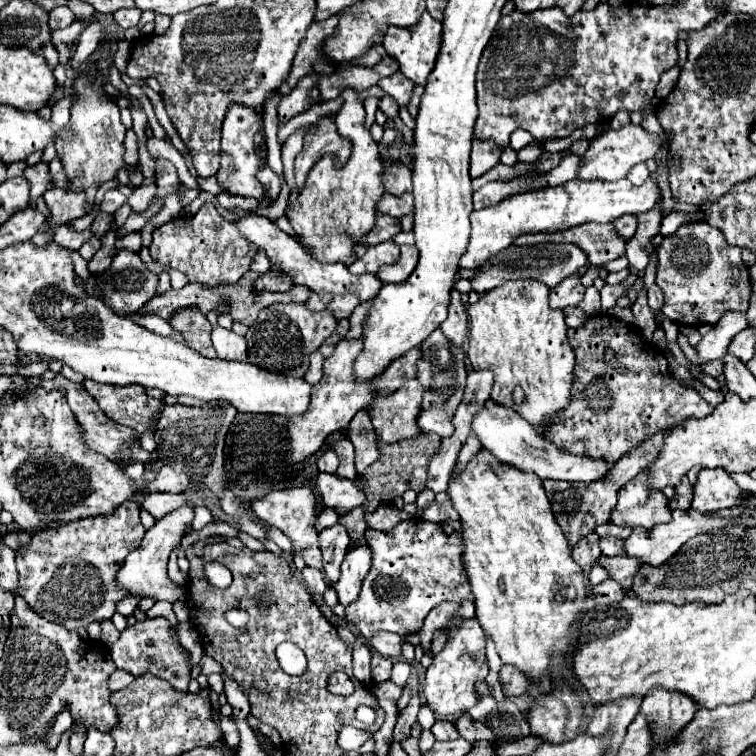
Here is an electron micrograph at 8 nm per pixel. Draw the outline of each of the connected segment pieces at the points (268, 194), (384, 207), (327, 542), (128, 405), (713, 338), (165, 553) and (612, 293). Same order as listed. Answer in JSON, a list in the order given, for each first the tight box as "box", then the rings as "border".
[{"box":[257,166,281,207],"border":[[[265,166],[263,170],[257,172],[257,178],[261,184],[265,184],[265,198],[259,202],[260,207],[268,207],[270,202],[274,202],[279,196],[279,190],[281,190],[281,178],[269,168]]]},{"box":[379,194,415,218],"border":[[[383,194],[379,206],[379,212],[389,214],[393,218],[403,218],[407,214],[413,214],[415,204],[413,204],[413,194],[403,194],[403,196],[391,196],[391,194]]]},{"box":[319,522,349,582],"border":[[[337,522],[331,528],[325,528],[319,532],[321,550],[323,550],[323,566],[327,572],[327,578],[331,582],[337,582],[339,578],[339,566],[347,554],[349,548],[349,534],[347,530]]]},{"box":[83,380,165,439],"border":[[[85,380],[83,386],[97,400],[101,410],[111,420],[135,428],[139,439],[141,438],[141,432],[151,426],[149,418],[151,416],[159,418],[163,406],[165,406],[161,400],[149,398],[145,388],[137,386],[137,384],[111,386],[111,384],[99,384],[99,382],[93,382],[93,380]]]},{"box":[695,312,749,362],"border":[[[729,312],[725,314],[725,318],[721,318],[721,322],[717,322],[713,326],[711,332],[707,332],[703,336],[703,340],[695,346],[701,360],[709,362],[709,360],[721,360],[729,348],[729,342],[733,340],[735,334],[739,334],[741,330],[749,328],[749,320],[745,314],[737,314],[737,312]]]},{"box":[117,506,193,602],"border":[[[189,506],[177,508],[177,510],[169,512],[167,516],[163,516],[161,520],[157,520],[157,524],[145,532],[141,546],[125,558],[125,564],[117,572],[117,586],[125,588],[125,592],[131,596],[151,598],[153,602],[159,602],[159,600],[173,602],[173,600],[181,598],[185,592],[169,580],[167,560],[169,560],[173,546],[177,546],[181,542],[181,536],[185,534],[185,526],[189,526],[191,520],[193,520],[193,508],[189,508]]]},{"box":[600,274,637,314],"border":[[[631,274],[631,276],[629,276],[625,282],[623,282],[623,284],[618,284],[616,286],[605,284],[600,290],[601,312],[603,314],[611,313],[617,299],[621,297],[621,294],[623,294],[623,290],[625,290],[627,286],[631,286],[635,280],[637,280],[637,276],[635,276],[635,274]]]}]

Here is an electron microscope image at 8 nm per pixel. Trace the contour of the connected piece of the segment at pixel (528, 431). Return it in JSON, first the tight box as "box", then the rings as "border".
{"box":[471,406,607,482],"border":[[[493,406],[491,410],[489,408],[481,408],[475,416],[473,416],[473,422],[471,422],[471,434],[475,434],[481,442],[481,446],[485,450],[489,450],[491,454],[495,454],[497,460],[505,462],[505,464],[511,464],[523,472],[535,472],[541,480],[545,478],[551,478],[551,480],[567,480],[567,482],[593,482],[593,480],[599,480],[603,476],[607,476],[607,464],[603,460],[591,460],[587,456],[581,456],[581,454],[569,454],[569,452],[563,452],[559,448],[555,448],[551,442],[547,442],[525,418],[521,418],[515,410],[507,408],[507,406]]]}

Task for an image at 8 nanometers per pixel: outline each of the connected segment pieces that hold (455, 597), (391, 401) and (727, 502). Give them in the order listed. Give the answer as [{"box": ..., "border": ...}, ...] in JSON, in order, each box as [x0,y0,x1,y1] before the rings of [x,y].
[{"box":[345,520,473,638],"border":[[[407,520],[397,524],[391,532],[368,529],[365,532],[365,541],[373,552],[371,568],[361,586],[361,594],[357,602],[351,602],[349,606],[345,606],[345,620],[361,638],[369,638],[375,630],[395,632],[405,638],[421,630],[425,616],[437,604],[445,600],[449,602],[473,600],[473,594],[467,584],[467,574],[461,562],[463,548],[465,548],[461,532],[453,532],[451,536],[447,536],[441,524],[425,522],[425,520]]]},{"box":[369,378,423,442],"border":[[[409,378],[393,394],[381,394],[371,406],[369,416],[381,442],[401,442],[417,436],[421,430],[417,418],[421,412],[423,390],[417,378]]]},{"box":[693,468,745,512],"border":[[[713,468],[713,470],[701,470],[695,490],[693,490],[693,508],[707,512],[707,510],[719,510],[719,508],[733,508],[741,506],[745,502],[745,492],[727,470]]]}]

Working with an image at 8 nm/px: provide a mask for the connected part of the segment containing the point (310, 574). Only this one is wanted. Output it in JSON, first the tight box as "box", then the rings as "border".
{"box":[301,566,327,596],"border":[[[305,566],[305,568],[301,570],[301,578],[303,578],[303,582],[307,584],[307,588],[311,588],[311,592],[315,592],[315,594],[319,594],[319,596],[323,596],[323,594],[325,594],[327,584],[323,582],[321,572],[317,572],[315,568]]]}

